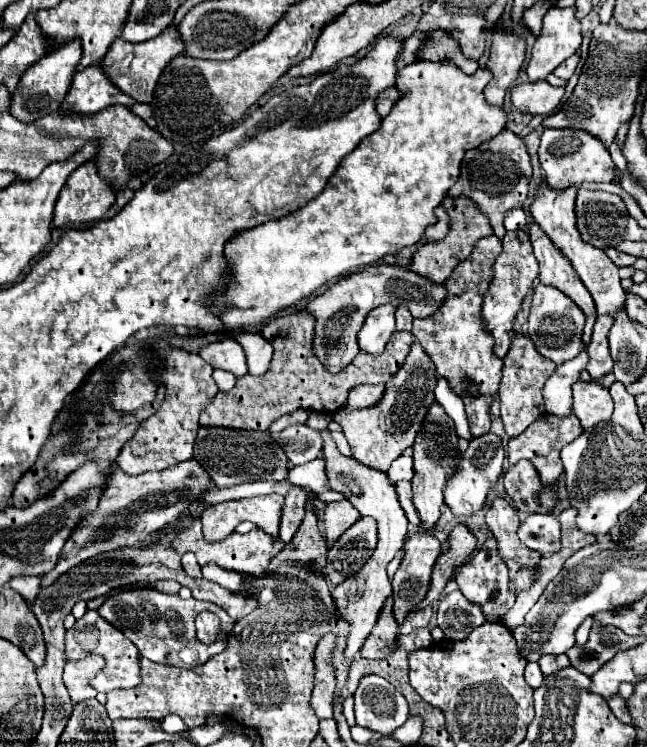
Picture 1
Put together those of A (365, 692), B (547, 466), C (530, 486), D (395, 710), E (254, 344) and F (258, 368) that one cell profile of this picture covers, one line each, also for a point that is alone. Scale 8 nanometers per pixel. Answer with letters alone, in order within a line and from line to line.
A D
B
C
E F

